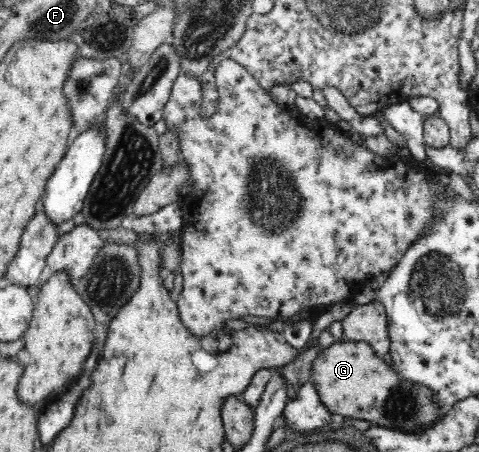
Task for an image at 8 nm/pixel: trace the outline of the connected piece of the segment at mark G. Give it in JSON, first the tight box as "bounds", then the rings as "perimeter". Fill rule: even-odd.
{"bounds":[310,342,444,431],"perimeter":[[[335,342],[312,360],[310,382],[321,404],[340,418],[368,420],[381,427],[416,431],[429,427],[444,414],[430,400],[430,390],[399,378],[387,358],[379,357],[366,342]]]}

